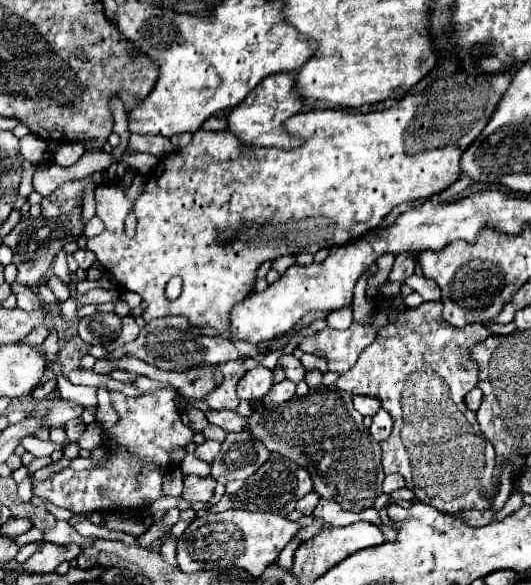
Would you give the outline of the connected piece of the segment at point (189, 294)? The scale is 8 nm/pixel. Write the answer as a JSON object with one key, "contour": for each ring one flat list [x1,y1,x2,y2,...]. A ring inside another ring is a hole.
{"contour":[[459,72,437,80,429,90,407,94,387,110,367,114,335,110,301,112,285,122,285,132,305,140,305,144,293,150,241,148,239,140,229,132,197,130,185,148,171,152,157,166,137,200,129,200,125,188,117,182,95,188,97,216,103,220,105,230,99,236,87,238,87,248,119,286,137,292,147,302,143,312,145,322,165,316,183,316,195,326,227,330,227,312,251,294,255,272,263,262,285,254,315,254,321,248,359,240,379,228,381,220,395,206,429,198,451,186,461,174,459,158,463,150,479,136,511,78,513,72,483,78],[131,212,137,216,137,234,133,238,125,236,125,220],[173,276,183,278,183,292,177,300,165,296,165,284]]}

